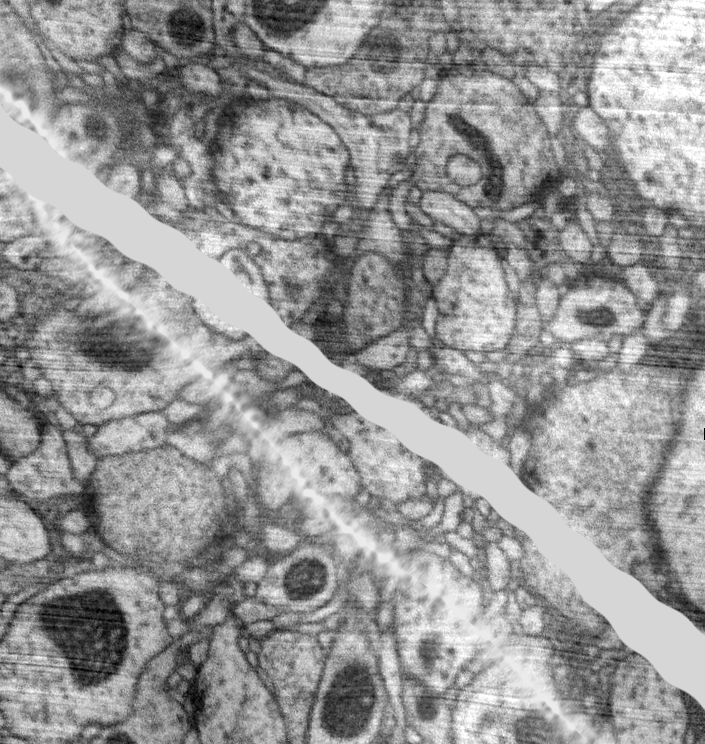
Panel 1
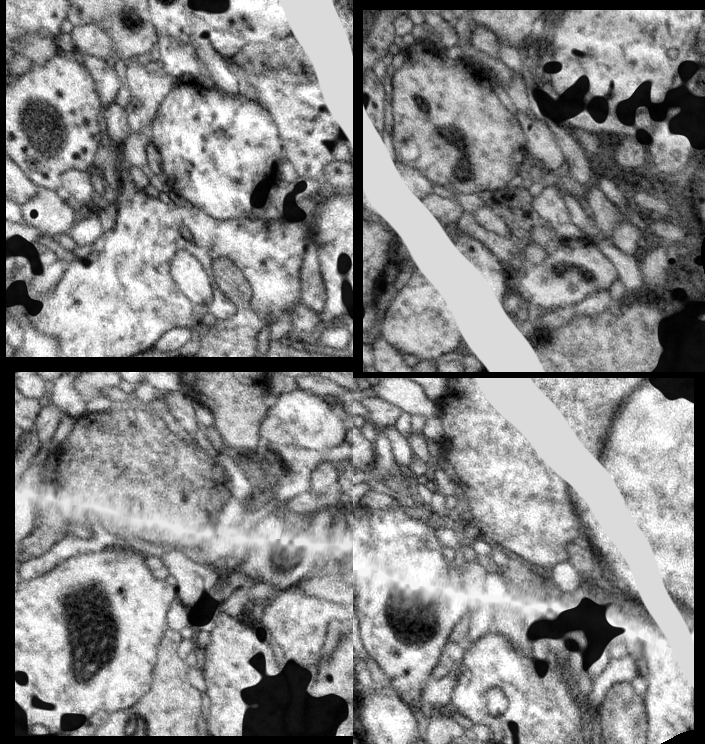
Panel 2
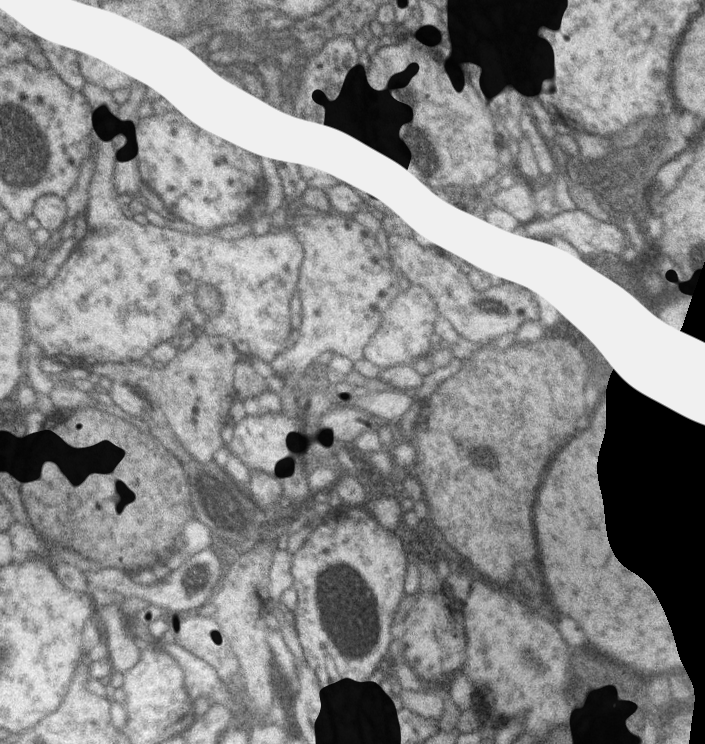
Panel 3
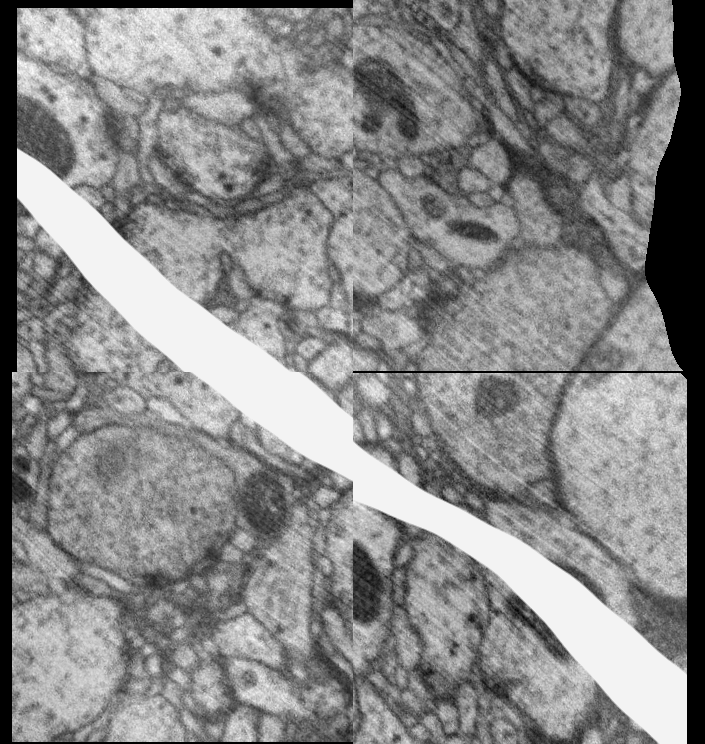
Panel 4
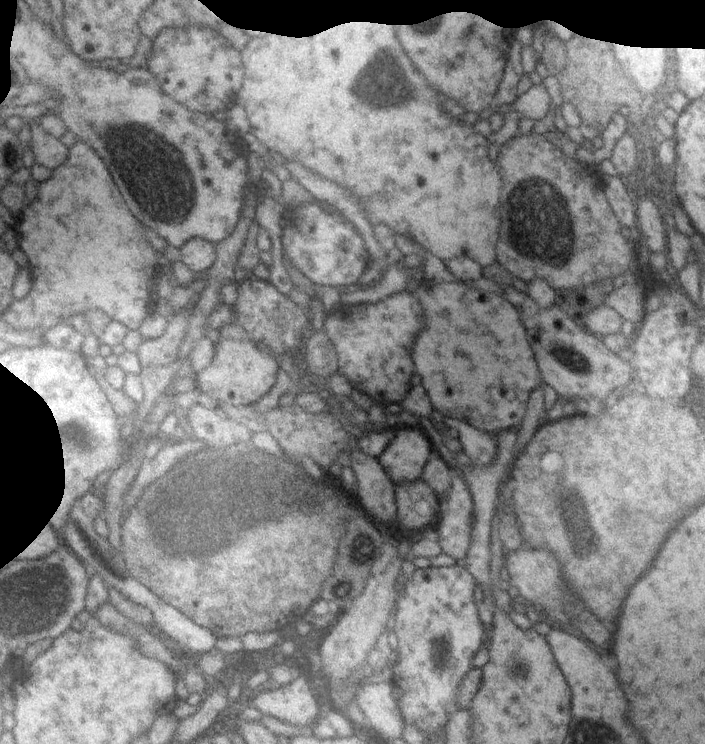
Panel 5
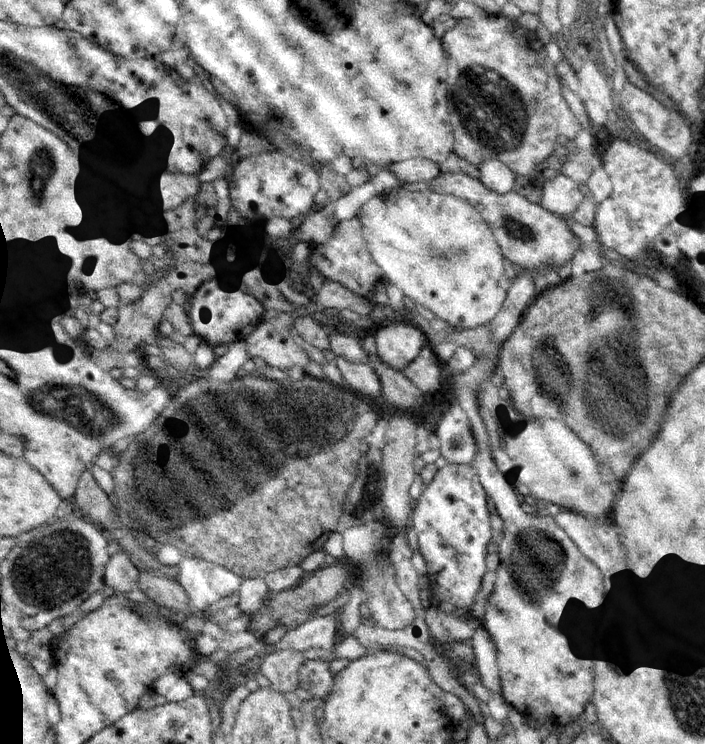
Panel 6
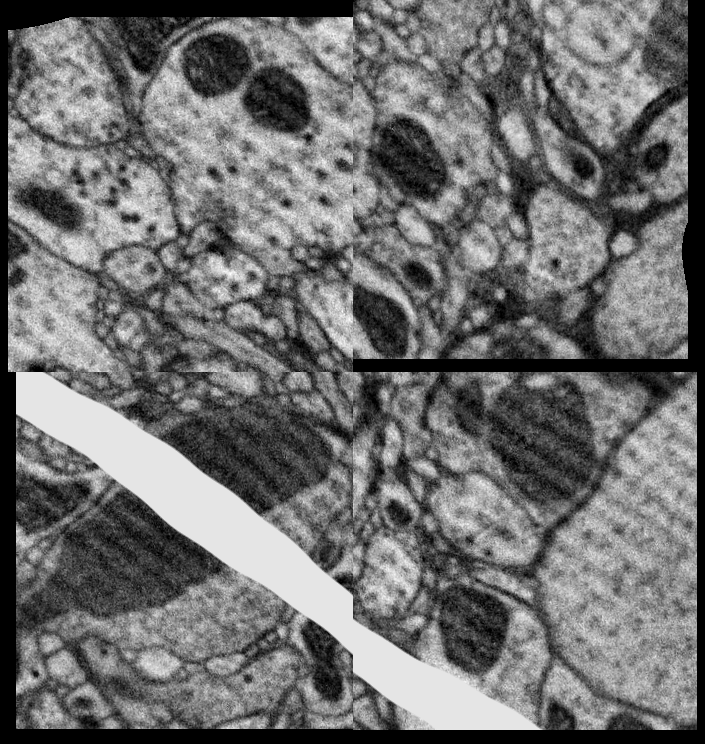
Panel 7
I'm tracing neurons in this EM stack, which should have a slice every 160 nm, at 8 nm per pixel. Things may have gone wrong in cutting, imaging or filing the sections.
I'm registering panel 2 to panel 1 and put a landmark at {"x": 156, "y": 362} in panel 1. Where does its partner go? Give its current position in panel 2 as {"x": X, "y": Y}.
{"x": 109, "y": 313}

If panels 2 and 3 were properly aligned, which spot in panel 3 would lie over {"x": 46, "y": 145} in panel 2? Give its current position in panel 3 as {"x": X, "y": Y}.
{"x": 16, "y": 164}

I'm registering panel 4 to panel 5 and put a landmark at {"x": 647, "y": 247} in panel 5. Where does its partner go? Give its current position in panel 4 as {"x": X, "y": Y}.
{"x": 494, "y": 95}

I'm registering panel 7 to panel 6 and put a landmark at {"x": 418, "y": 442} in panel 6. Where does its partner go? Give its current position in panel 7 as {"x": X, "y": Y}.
{"x": 353, "y": 495}

